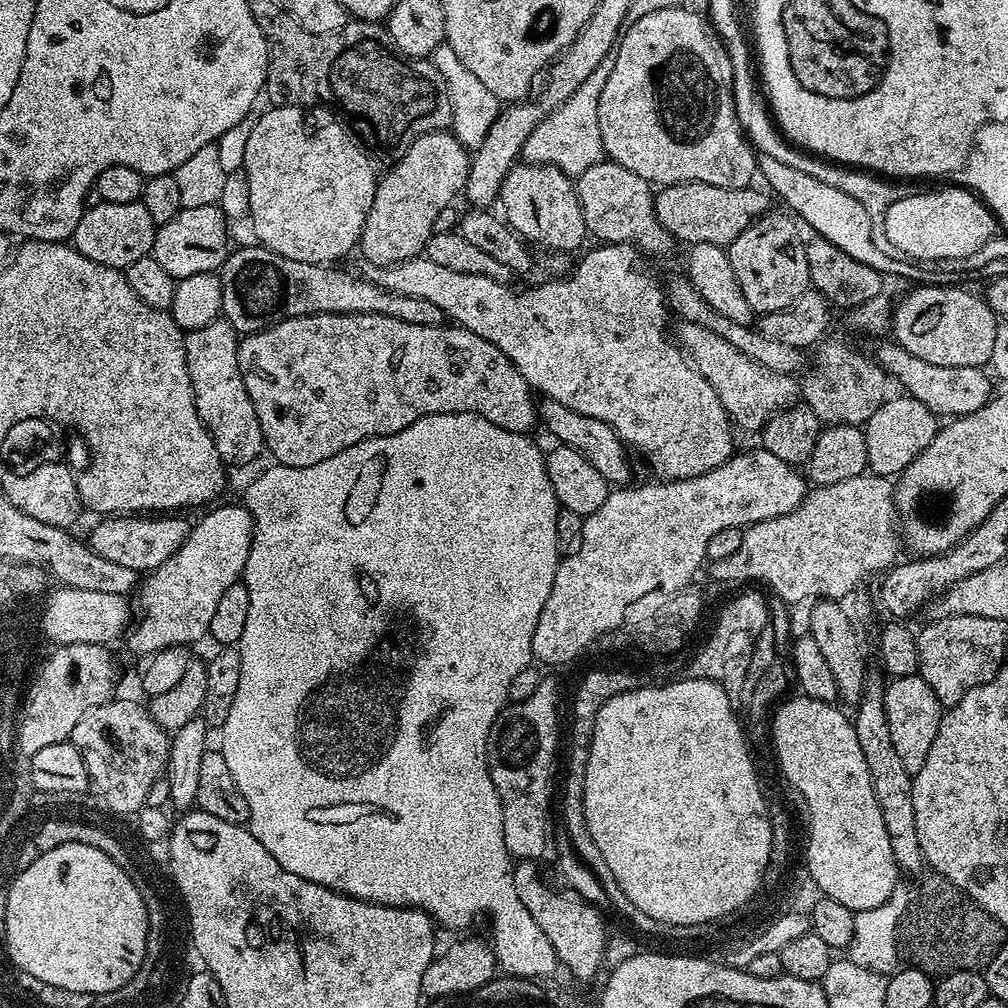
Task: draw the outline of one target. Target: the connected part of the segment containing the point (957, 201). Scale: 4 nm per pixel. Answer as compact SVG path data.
M962 186L944 187L948 188L918 194L907 193L887 210L886 218L883 220L885 237L889 239L892 246L898 247L903 257L916 262L924 262L922 260L928 262L934 260L960 260L962 262L970 254L987 247L988 241L995 237L998 221L988 205L979 196L971 189Z

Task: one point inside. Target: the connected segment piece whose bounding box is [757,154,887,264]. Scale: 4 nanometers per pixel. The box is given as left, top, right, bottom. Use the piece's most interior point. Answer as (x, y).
(838, 220)

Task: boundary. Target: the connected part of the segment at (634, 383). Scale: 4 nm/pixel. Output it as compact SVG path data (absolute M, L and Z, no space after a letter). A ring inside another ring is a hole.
M601 243L596 247L600 248L592 248L588 252L588 269L584 272L584 289L580 289L580 276L575 270L569 271L559 278L548 278L552 280L538 285L533 292L515 292L514 289L508 288L512 286L507 283L491 280L478 274L458 274L458 270L446 270L446 266L438 266L438 262L430 262L427 258L403 260L401 264L390 264L386 268L376 268L374 280L375 283L381 284L386 290L390 290L394 294L406 294L410 298L434 302L434 306L438 306L438 310L442 310L449 321L455 322L459 327L470 330L474 334L486 338L494 346L498 346L498 350L502 350L502 354L506 354L506 358L510 358L510 362L518 370L518 374L522 374L522 378L526 378L526 382L541 397L557 400L562 402L562 406L570 406L570 410L574 410L578 414L598 418L598 422L606 422L606 426L613 428L616 435L633 453L641 452L648 459L648 464L652 467L653 474L656 475L653 477L659 478L661 481L685 480L701 476L718 466L722 466L734 455L734 447L732 448L734 425L729 420L728 412L724 409L718 394L714 392L714 386L710 386L710 382L704 375L690 363L679 343L670 335L670 324L668 328L670 309L666 303L666 292L661 281L659 284L648 273L647 266L640 261L642 259L641 253L633 245Z

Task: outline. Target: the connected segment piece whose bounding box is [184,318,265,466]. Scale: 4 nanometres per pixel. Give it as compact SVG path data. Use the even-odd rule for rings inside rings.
M217 318L202 328L191 329L185 335L184 349L196 409L208 427L221 460L228 466L250 463L259 452L265 451L264 435L258 426L258 414L254 414L254 402L250 402L250 394L242 382L236 329L227 320Z

